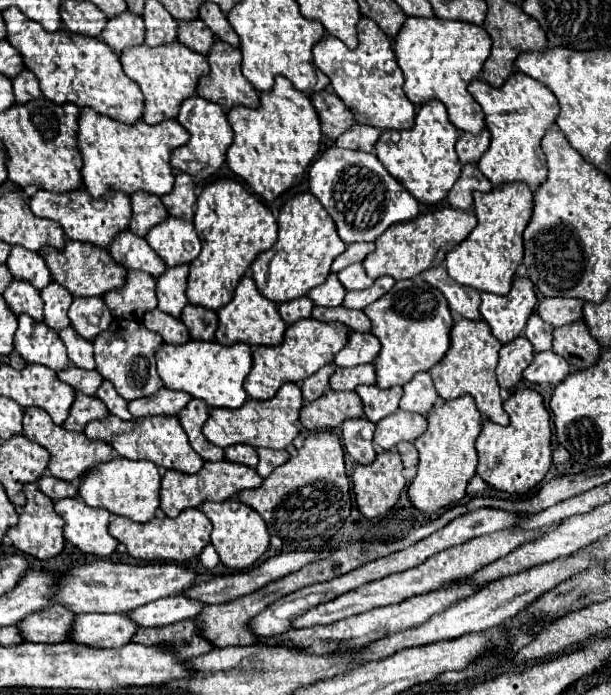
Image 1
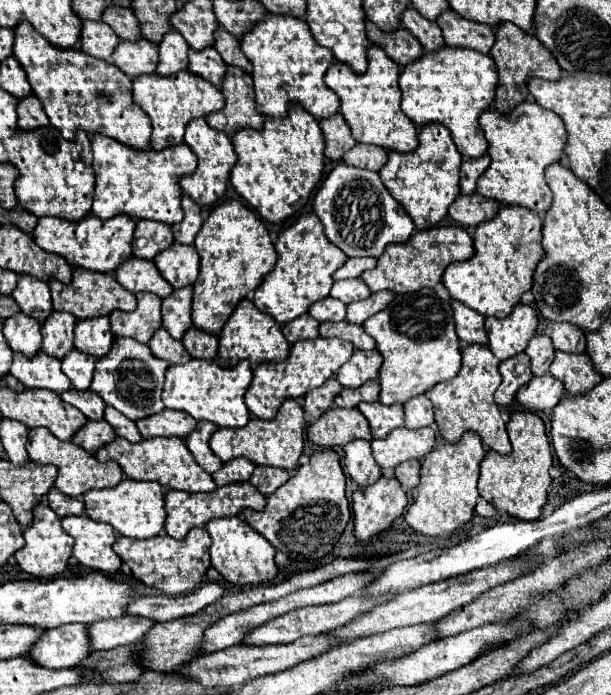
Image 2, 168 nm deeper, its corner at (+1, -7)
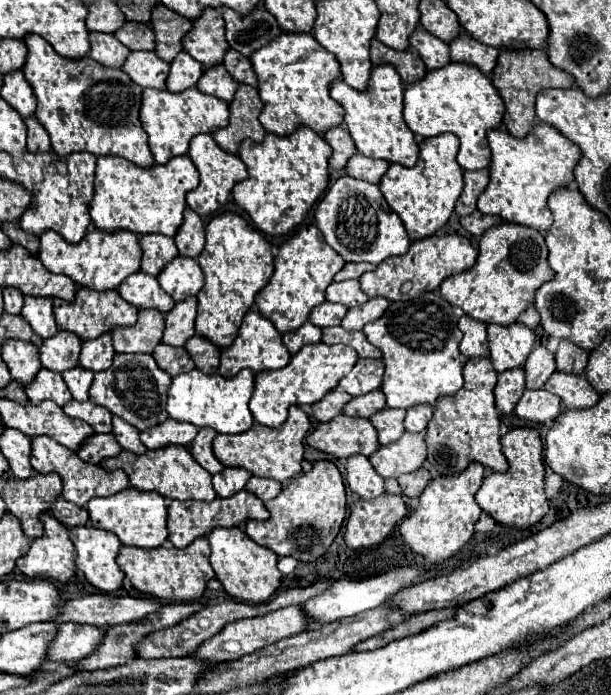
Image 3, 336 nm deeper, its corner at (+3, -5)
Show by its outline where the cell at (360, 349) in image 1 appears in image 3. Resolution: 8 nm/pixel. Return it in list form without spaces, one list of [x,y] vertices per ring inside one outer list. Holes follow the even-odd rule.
[[[360,358],[358,364],[340,380],[340,388],[348,392],[350,396],[362,396],[372,390],[378,390],[384,376],[384,364],[382,360],[366,360]]]

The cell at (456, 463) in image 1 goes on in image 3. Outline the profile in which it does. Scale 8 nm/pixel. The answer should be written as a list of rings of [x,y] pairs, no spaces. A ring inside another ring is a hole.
[[[470,464],[466,472],[458,476],[436,476],[426,492],[418,498],[418,508],[410,512],[408,518],[400,524],[400,534],[414,554],[420,554],[430,564],[442,564],[444,560],[456,556],[474,536],[474,524],[478,522],[482,510],[476,504],[474,496],[482,486],[484,468],[480,464]]]

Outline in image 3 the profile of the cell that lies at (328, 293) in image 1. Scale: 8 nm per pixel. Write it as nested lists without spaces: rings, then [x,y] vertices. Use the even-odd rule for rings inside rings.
[[[324,302],[320,306],[316,306],[312,312],[310,312],[310,322],[318,328],[328,328],[328,326],[338,326],[342,322],[342,318],[346,316],[348,308],[342,306],[342,304],[330,304],[330,302]]]

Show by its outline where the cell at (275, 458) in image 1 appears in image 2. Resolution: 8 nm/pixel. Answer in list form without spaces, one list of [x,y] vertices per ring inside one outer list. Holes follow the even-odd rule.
[[[256,466],[252,476],[250,476],[250,484],[256,486],[264,496],[272,494],[276,488],[280,488],[286,480],[288,480],[288,472],[282,468],[272,468],[272,466]]]

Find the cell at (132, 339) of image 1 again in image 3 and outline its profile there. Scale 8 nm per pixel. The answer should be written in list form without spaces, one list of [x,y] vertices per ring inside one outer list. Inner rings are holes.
[[[116,354],[114,364],[106,372],[94,374],[94,384],[90,388],[90,400],[106,410],[110,410],[114,416],[120,416],[140,432],[158,426],[166,422],[166,400],[168,400],[168,388],[172,384],[172,378],[166,376],[158,368],[152,356],[130,356],[130,354]]]

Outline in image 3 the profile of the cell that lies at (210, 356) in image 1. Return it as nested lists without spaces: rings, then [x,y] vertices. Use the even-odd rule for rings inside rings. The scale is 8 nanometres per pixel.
[[[196,368],[172,378],[168,390],[168,414],[178,422],[190,422],[198,428],[206,426],[218,434],[242,434],[252,428],[254,418],[248,408],[254,388],[254,372],[242,370],[234,378],[222,378],[220,374],[202,374]]]

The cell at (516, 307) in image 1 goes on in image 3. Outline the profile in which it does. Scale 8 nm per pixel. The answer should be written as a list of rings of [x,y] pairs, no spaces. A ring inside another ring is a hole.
[[[524,324],[512,326],[488,326],[490,360],[496,372],[504,372],[516,366],[524,366],[528,354],[534,348],[534,332]]]

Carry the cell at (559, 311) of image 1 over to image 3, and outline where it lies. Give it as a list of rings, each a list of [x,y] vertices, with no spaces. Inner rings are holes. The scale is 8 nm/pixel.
[[[560,342],[556,352],[556,370],[564,374],[582,374],[588,364],[588,352],[574,348],[572,344]]]

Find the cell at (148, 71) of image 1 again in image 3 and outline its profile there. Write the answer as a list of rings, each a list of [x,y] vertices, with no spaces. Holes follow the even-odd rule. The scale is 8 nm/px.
[[[146,88],[142,94],[140,122],[148,134],[148,146],[156,164],[166,164],[174,156],[188,154],[188,144],[198,134],[212,134],[228,126],[228,104],[198,92],[196,88],[172,94],[168,90]]]

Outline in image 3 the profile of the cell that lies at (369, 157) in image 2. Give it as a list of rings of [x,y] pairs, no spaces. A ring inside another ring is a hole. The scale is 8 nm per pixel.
[[[356,154],[350,158],[348,166],[346,166],[346,174],[358,180],[366,180],[370,184],[378,184],[380,178],[386,174],[390,164],[386,164],[384,160],[370,160],[368,156]]]

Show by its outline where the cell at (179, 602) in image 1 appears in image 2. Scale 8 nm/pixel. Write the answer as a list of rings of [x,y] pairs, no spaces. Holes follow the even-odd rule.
[[[120,616],[116,620],[92,622],[92,650],[110,650],[116,646],[140,642],[156,622],[144,616]]]

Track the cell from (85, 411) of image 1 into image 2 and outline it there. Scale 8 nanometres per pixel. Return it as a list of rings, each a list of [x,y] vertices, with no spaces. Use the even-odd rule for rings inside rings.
[[[86,420],[86,424],[72,436],[72,442],[76,446],[82,446],[84,450],[90,450],[90,454],[94,454],[100,446],[112,442],[114,436],[116,436],[116,432],[112,430],[112,426],[108,426],[108,422]]]

